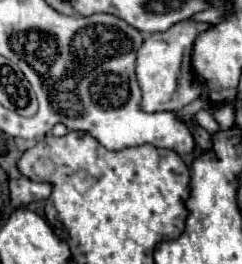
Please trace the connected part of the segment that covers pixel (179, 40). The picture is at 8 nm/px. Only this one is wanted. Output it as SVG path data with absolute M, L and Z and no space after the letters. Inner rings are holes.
M185 19L175 23L173 27L169 27L163 33L151 33L143 47L137 53L137 81L143 89L143 101L141 107L143 111L179 111L185 105L189 105L191 101L195 101L201 93L205 93L207 85L193 81L193 73L191 77L183 77L181 75L181 67L183 67L183 57L185 57L185 49L193 47L195 37L203 31L211 29L211 23L199 23L193 19Z

